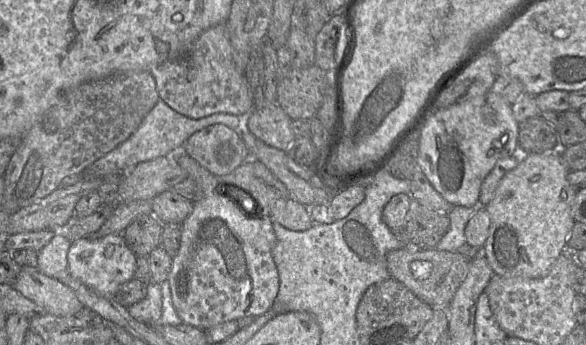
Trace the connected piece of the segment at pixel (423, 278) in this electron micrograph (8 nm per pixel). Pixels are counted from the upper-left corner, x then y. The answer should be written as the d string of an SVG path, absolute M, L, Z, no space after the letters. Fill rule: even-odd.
M412 243L399 250L390 251L386 257L390 277L402 283L431 308L449 307L457 289L467 276L470 261L458 252L422 249Z

